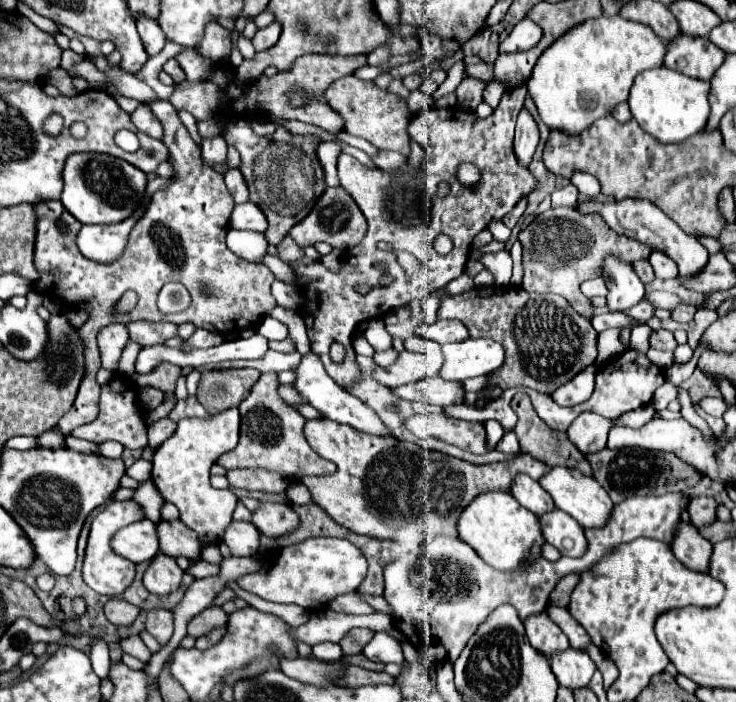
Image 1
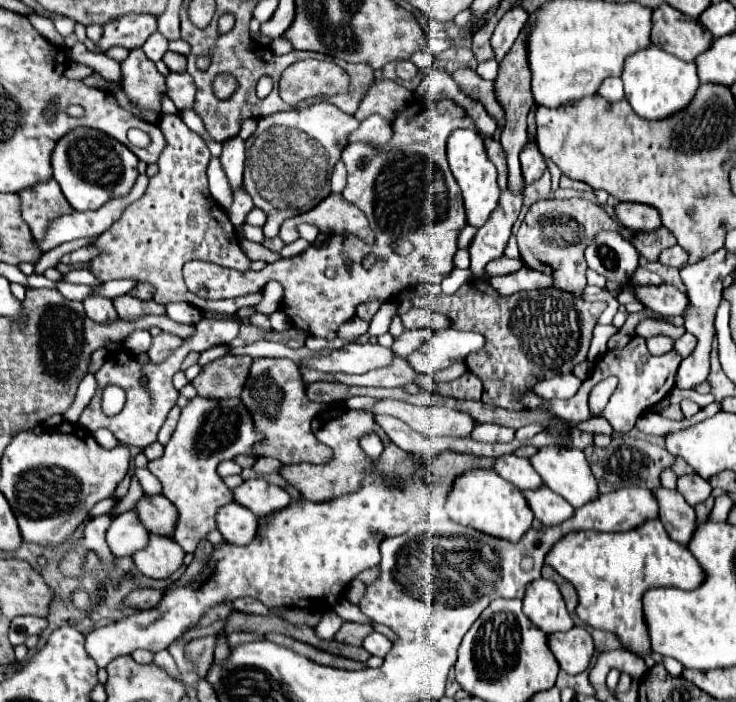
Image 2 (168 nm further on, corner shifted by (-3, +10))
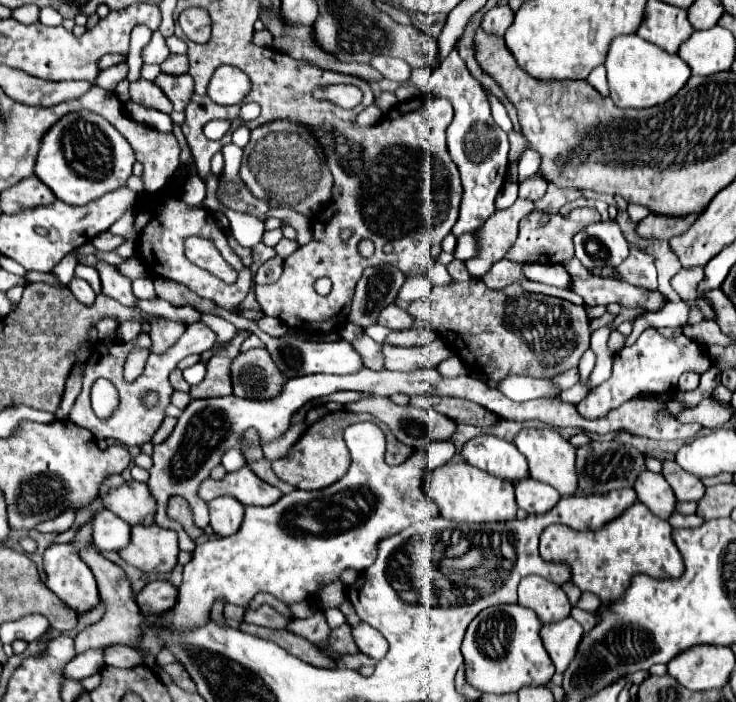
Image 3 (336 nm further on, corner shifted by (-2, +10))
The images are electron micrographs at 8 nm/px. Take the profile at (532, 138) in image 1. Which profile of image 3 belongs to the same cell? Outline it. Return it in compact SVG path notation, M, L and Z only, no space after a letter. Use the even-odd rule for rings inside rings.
M535 173L529 179L525 179L523 183L519 183L519 197L537 201L545 195L545 189L547 189L547 181L541 177L541 173Z

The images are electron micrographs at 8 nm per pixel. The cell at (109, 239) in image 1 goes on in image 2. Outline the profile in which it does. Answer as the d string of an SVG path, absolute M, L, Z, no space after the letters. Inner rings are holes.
M138 175L134 187L130 189L130 193L126 197L118 197L112 201L106 201L106 205L102 205L96 211L72 211L66 215L56 217L44 239L42 241L34 241L36 247L42 253L48 253L50 249L66 243L66 241L74 241L80 237L92 237L92 235L102 235L106 229L110 229L110 225L114 221L118 221L118 217L122 215L122 211L126 209L126 205L134 203L138 197L142 197L142 193L146 191L148 185L148 177L146 175Z

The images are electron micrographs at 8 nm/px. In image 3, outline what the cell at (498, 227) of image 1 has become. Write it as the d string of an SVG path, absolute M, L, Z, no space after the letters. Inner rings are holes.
M457 43L443 59L443 63L433 71L427 91L437 97L449 99L455 109L455 117L447 129L447 149L461 173L463 199L453 233L457 237L463 233L475 233L495 213L495 197L499 195L507 177L507 133L495 125L481 83L467 71L463 59L459 57Z

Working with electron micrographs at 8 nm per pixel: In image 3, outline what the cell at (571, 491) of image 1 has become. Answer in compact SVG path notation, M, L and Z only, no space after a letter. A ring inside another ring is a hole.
M545 427L545 429L523 429L515 437L517 449L527 457L529 461L529 475L541 483L549 483L559 491L561 497L575 495L577 491L577 469L575 469L575 447L563 439L557 431Z

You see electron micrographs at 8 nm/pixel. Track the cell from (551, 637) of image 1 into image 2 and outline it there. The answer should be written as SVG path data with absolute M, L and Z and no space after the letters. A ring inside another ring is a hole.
M536 579L528 583L522 601L524 601L522 607L524 615L544 633L564 631L574 625L558 585L550 579Z

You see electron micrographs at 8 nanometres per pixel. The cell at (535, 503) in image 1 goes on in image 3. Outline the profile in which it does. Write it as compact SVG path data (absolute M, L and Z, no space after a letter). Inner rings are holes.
M481 435L471 439L463 447L463 457L469 465L483 469L505 481L521 481L529 477L529 465L513 443L497 439L493 435Z

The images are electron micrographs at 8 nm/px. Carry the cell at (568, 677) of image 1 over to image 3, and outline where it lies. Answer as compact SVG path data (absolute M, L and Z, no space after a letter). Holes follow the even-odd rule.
M573 617L543 625L541 639L557 673L563 673L569 667L569 661L577 655L577 643L581 643L583 633L583 627Z

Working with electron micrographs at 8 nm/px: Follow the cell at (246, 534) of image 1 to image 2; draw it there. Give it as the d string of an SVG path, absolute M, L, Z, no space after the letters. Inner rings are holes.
M226 503L216 513L216 527L228 543L246 545L256 535L256 515L238 503Z

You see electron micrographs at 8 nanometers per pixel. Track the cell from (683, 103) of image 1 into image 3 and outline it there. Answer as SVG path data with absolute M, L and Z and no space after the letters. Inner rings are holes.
M623 35L613 39L605 59L605 67L613 103L617 107L629 109L647 109L653 105L663 105L665 101L675 97L677 91L683 89L691 77L691 69L685 65L685 61L681 61L679 55L669 55L661 47L647 43L639 35Z

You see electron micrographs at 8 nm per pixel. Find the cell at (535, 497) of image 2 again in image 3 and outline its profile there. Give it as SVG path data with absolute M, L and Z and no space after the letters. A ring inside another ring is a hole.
M531 477L515 483L515 497L517 505L527 513L547 513L561 499L561 495L551 485L539 483Z

